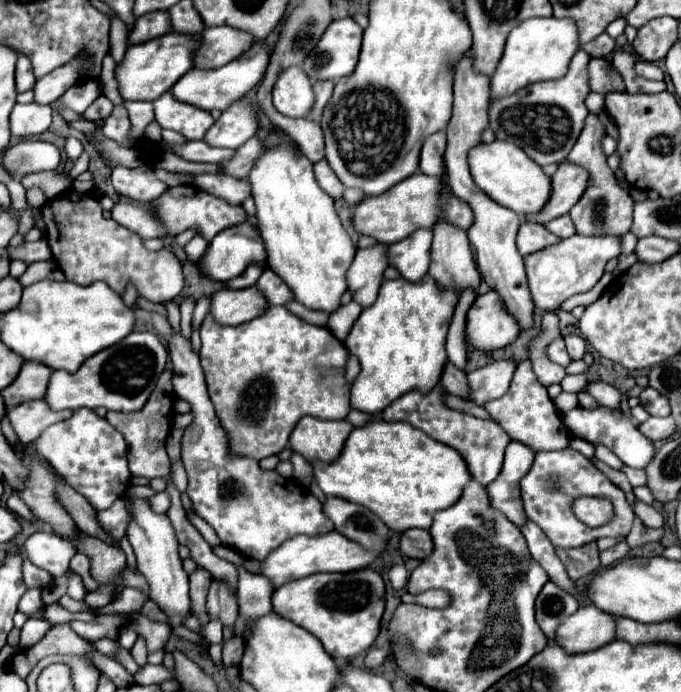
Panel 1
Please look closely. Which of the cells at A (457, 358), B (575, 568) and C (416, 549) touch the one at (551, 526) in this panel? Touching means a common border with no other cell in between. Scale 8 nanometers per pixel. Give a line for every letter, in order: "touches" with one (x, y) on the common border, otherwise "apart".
A: apart
B: touches (576, 547)
C: apart

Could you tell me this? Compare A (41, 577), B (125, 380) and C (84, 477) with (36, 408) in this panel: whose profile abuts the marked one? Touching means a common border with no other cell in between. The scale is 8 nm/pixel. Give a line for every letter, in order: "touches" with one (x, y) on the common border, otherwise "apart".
A: apart
B: touches (56, 409)
C: touches (52, 425)

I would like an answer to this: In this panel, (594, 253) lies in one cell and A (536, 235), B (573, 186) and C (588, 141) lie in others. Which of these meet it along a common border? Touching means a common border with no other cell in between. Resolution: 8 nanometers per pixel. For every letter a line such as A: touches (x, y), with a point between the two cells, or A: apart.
A: touches (542, 249)
B: apart
C: touches (599, 234)

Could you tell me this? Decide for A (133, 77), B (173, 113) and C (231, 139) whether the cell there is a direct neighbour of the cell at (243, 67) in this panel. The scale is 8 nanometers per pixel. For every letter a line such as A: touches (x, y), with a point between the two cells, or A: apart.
A: touches (181, 77)
B: touches (187, 103)
C: touches (233, 102)

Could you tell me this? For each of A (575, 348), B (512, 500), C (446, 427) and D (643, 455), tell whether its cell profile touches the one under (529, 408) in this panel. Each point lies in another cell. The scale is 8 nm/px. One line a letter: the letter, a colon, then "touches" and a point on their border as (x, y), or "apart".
A: apart
B: touches (524, 444)
C: touches (502, 428)
D: touches (565, 426)

